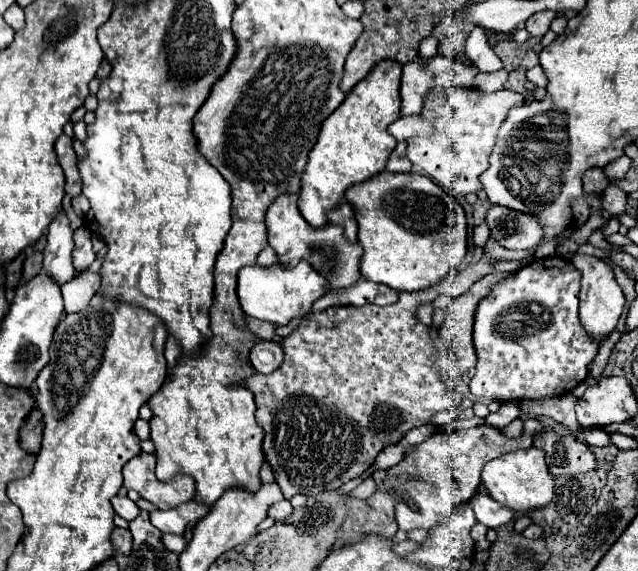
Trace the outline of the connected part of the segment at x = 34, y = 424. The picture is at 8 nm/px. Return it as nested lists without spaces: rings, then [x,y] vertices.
[[[35,407],[31,411],[31,415],[27,417],[25,427],[21,429],[21,445],[23,449],[27,449],[29,453],[39,453],[39,445],[43,439],[43,415],[39,413],[39,409]]]

